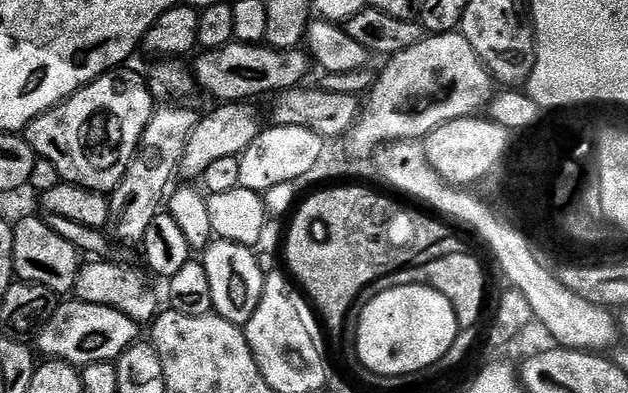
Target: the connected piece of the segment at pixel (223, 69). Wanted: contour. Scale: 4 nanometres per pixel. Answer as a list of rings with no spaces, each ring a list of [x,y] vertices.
[[[232,42],[222,48],[207,50],[202,53],[196,64],[193,64],[193,75],[198,87],[203,88],[211,96],[216,96],[219,102],[251,102],[254,96],[267,96],[284,92],[286,88],[298,88],[304,83],[307,71],[313,68],[312,61],[306,51],[299,48],[273,48],[266,43],[240,44]]]

